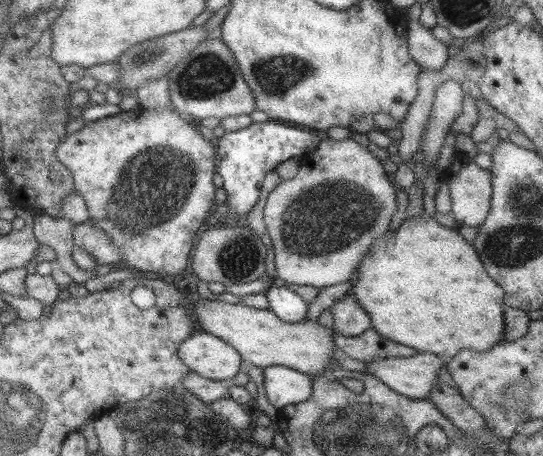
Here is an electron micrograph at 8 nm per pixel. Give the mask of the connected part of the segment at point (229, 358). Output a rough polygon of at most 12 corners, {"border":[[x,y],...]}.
{"border":[[204,331],[176,355],[189,372],[229,382],[243,366],[232,345]]}

